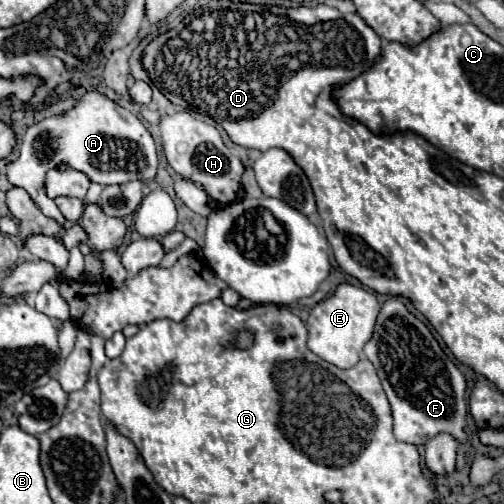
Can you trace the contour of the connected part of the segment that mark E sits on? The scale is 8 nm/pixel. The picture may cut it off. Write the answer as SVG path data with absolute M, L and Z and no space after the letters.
M339 284L325 300L317 302L311 308L311 314L307 318L307 330L309 330L307 346L313 354L335 364L337 368L351 368L361 358L363 344L371 338L377 314L379 314L379 302L375 294L371 294L361 286Z

